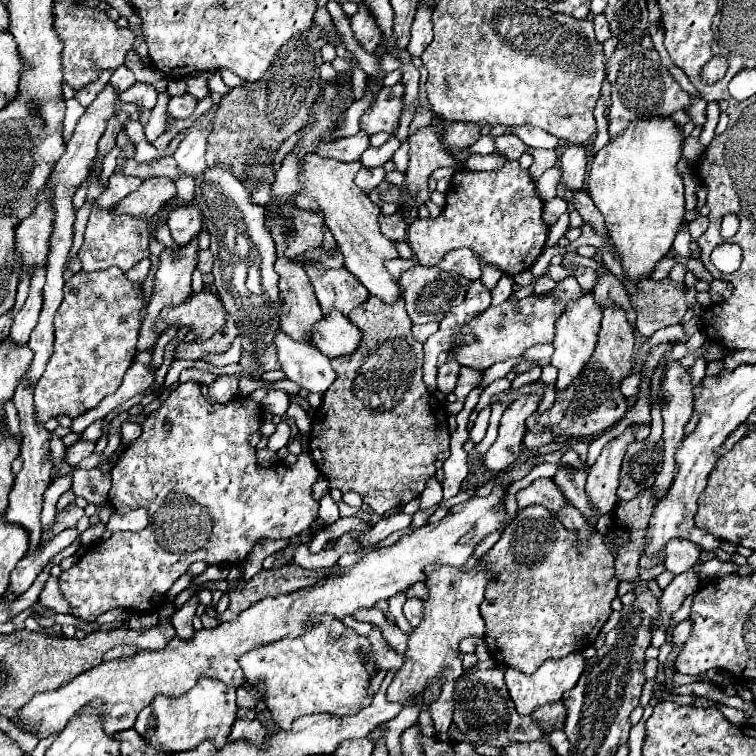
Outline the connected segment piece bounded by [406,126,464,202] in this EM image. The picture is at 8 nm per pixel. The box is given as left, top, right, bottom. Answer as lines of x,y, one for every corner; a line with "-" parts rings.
434,126
420,128
416,134
408,138
408,142
410,142
410,162
406,170
406,186
408,192
418,202
428,202
430,172
440,166
451,166
458,171
464,169
464,165
459,167
457,161
446,152

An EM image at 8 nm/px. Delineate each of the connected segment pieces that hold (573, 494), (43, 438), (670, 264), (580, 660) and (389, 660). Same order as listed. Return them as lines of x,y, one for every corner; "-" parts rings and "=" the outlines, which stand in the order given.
560,464
560,466
558,466
558,472
556,472
556,476
554,476
556,486
564,492
566,500
584,514
584,518
590,518
594,510
592,510
592,506
588,504
588,498
586,498
586,494
584,494
586,470
582,470
582,468
572,468
570,472
566,472
564,468
566,468
566,464
=
26,374
22,376
22,382
16,388
14,394
14,404
20,416
20,430
22,430
22,452
20,458
24,460
22,470
16,474
14,480
14,488
10,492
10,506
4,514
4,520
8,524
18,524
28,532
30,538
30,546
26,554
32,554
38,544
40,544
40,536
42,536
42,524
40,524
40,514
42,514
42,502
44,502
44,492
50,484
50,470
52,470
52,462
46,460
50,448
48,448
48,440
50,440
50,432
46,428
38,428
36,426
36,418
34,418
34,402
32,402
32,388
26,382
=
664,258
664,260
656,266
656,270
652,272
652,278
654,278
654,280
664,280
676,264
678,264
678,258
=
570,652
570,656
562,658
562,660
546,660
534,674
526,676
524,672
518,672
514,668
506,668
506,676
504,676
504,682
508,686
508,692
510,692
510,698
512,702
516,704
516,710
522,714
522,716
528,716
532,714
532,710
536,706
542,706
542,704
548,704
548,702
556,702
562,698
562,694
570,688
576,686
582,670
584,670
584,664
586,664
586,658
582,652
=
378,626
372,628
372,632
368,634
368,640
372,644
370,648
370,658
376,662
378,668
382,670
400,670
400,666
404,664
404,656
396,654
388,644
386,640
382,638
382,632

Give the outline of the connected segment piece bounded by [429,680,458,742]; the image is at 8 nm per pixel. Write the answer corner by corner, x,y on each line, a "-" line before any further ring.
458,680
446,682
442,686
442,692
438,700
429,707
436,735
438,739
444,742
449,741
448,730
453,722
454,688
456,688
456,682

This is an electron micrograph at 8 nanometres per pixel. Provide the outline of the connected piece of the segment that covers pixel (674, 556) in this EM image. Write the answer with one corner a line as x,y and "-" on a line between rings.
674,538
666,544
666,570
672,574
682,574
696,566
700,560
700,546
690,540

